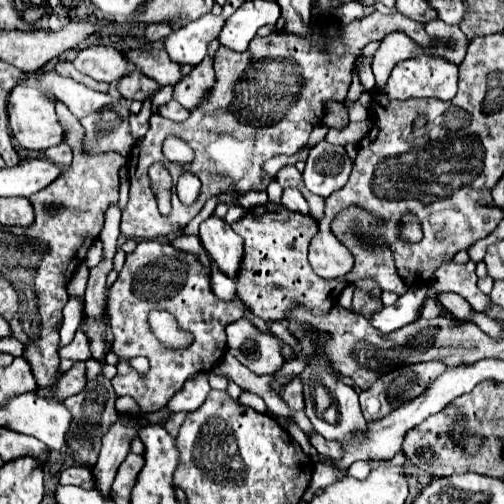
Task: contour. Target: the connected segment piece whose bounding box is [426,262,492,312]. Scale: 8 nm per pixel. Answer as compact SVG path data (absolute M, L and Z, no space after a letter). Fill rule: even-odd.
M468 262L468 264L442 264L432 280L430 280L430 288L427 290L426 298L435 297L436 293L456 292L462 298L466 298L470 302L470 306L478 312L484 312L492 306L490 296L486 296L484 292L478 290L478 277L475 272L476 264Z

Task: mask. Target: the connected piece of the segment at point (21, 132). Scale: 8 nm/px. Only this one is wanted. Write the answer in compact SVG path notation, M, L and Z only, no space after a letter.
M16 86L8 96L8 108L6 110L8 110L12 136L16 138L16 142L22 148L42 152L42 150L62 142L64 130L62 130L62 126L58 122L58 116L54 112L54 104L40 90L28 88L28 86Z

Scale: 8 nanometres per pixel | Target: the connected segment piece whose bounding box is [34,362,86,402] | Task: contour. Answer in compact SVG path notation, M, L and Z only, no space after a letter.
M74 362L74 366L70 370L66 370L64 374L60 374L56 378L56 384L50 388L42 388L36 386L36 394L44 396L44 398L54 398L64 402L66 398L82 392L82 388L86 386L86 366L84 362Z

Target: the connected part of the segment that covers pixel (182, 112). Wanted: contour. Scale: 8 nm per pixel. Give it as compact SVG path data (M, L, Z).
M170 100L168 104L162 104L162 106L158 106L158 110L156 110L160 116L164 116L164 118L170 118L170 120L174 120L174 122L182 122L182 120L186 120L186 116L188 116L188 110L186 108L182 108L176 100Z

